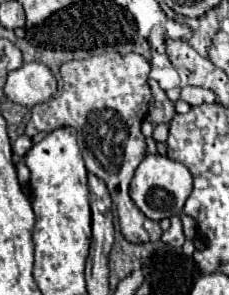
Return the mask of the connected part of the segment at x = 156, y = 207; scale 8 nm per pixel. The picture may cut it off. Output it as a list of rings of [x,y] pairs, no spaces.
[[[155,153],[155,155],[147,155],[137,167],[135,177],[131,181],[131,199],[149,219],[159,221],[163,217],[179,215],[191,189],[193,189],[193,177],[189,169],[179,161]]]

